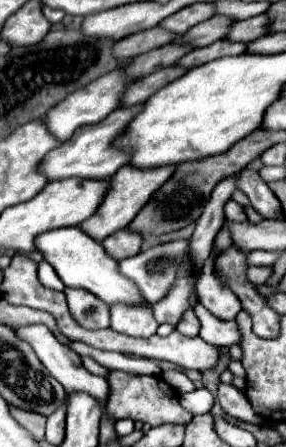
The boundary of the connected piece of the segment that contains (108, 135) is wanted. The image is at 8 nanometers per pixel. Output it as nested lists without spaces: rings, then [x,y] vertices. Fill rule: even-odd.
[[[141,104],[133,106],[133,108],[117,108],[105,120],[101,120],[97,124],[89,124],[89,126],[77,128],[77,132],[67,142],[63,142],[61,146],[53,148],[41,160],[39,172],[47,178],[47,182],[65,180],[65,178],[73,178],[73,176],[87,178],[87,180],[107,180],[107,178],[111,178],[129,160],[125,152],[119,152],[117,148],[113,148],[113,140],[121,134],[121,130],[129,124],[129,120],[139,110],[141,110]]]

